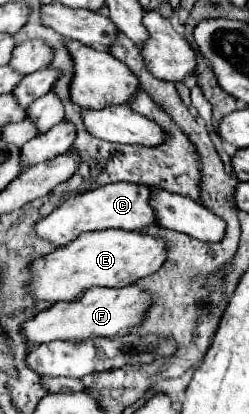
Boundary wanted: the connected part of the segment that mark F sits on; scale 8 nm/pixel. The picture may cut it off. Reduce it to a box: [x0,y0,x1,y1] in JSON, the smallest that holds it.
[20,287,152,345]

